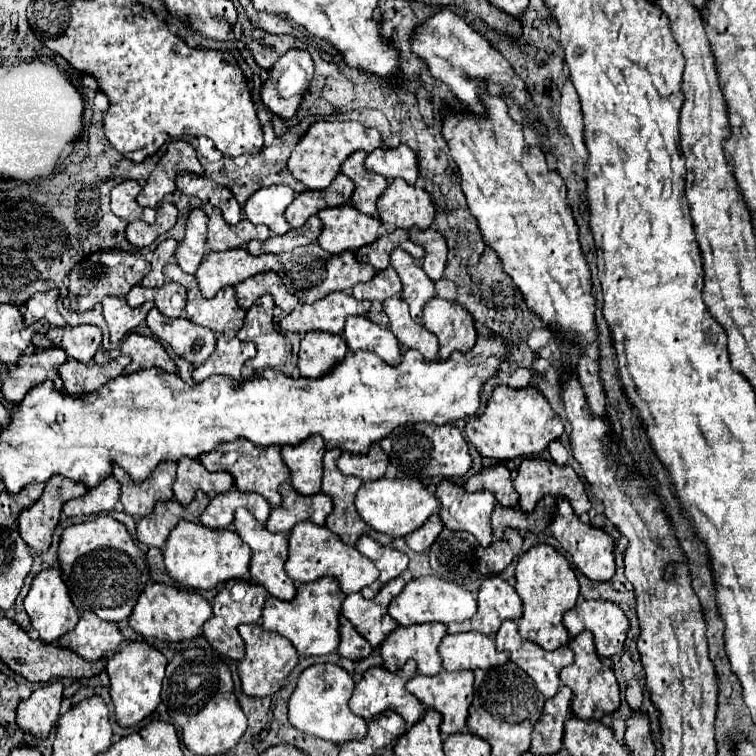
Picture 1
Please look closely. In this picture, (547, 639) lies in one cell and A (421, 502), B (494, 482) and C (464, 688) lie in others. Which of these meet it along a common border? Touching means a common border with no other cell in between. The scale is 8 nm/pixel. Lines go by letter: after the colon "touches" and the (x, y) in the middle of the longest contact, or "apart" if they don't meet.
A: apart
B: apart
C: apart

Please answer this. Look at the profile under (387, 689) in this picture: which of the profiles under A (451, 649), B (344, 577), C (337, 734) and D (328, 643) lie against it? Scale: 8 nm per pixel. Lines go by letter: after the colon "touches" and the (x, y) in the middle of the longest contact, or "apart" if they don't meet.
A: apart
B: apart
C: touches (350, 708)
D: apart

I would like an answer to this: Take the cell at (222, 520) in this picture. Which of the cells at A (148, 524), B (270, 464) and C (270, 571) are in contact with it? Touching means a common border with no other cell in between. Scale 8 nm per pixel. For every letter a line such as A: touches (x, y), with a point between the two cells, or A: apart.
A: touches (204, 509)
B: touches (241, 491)
C: touches (235, 511)

